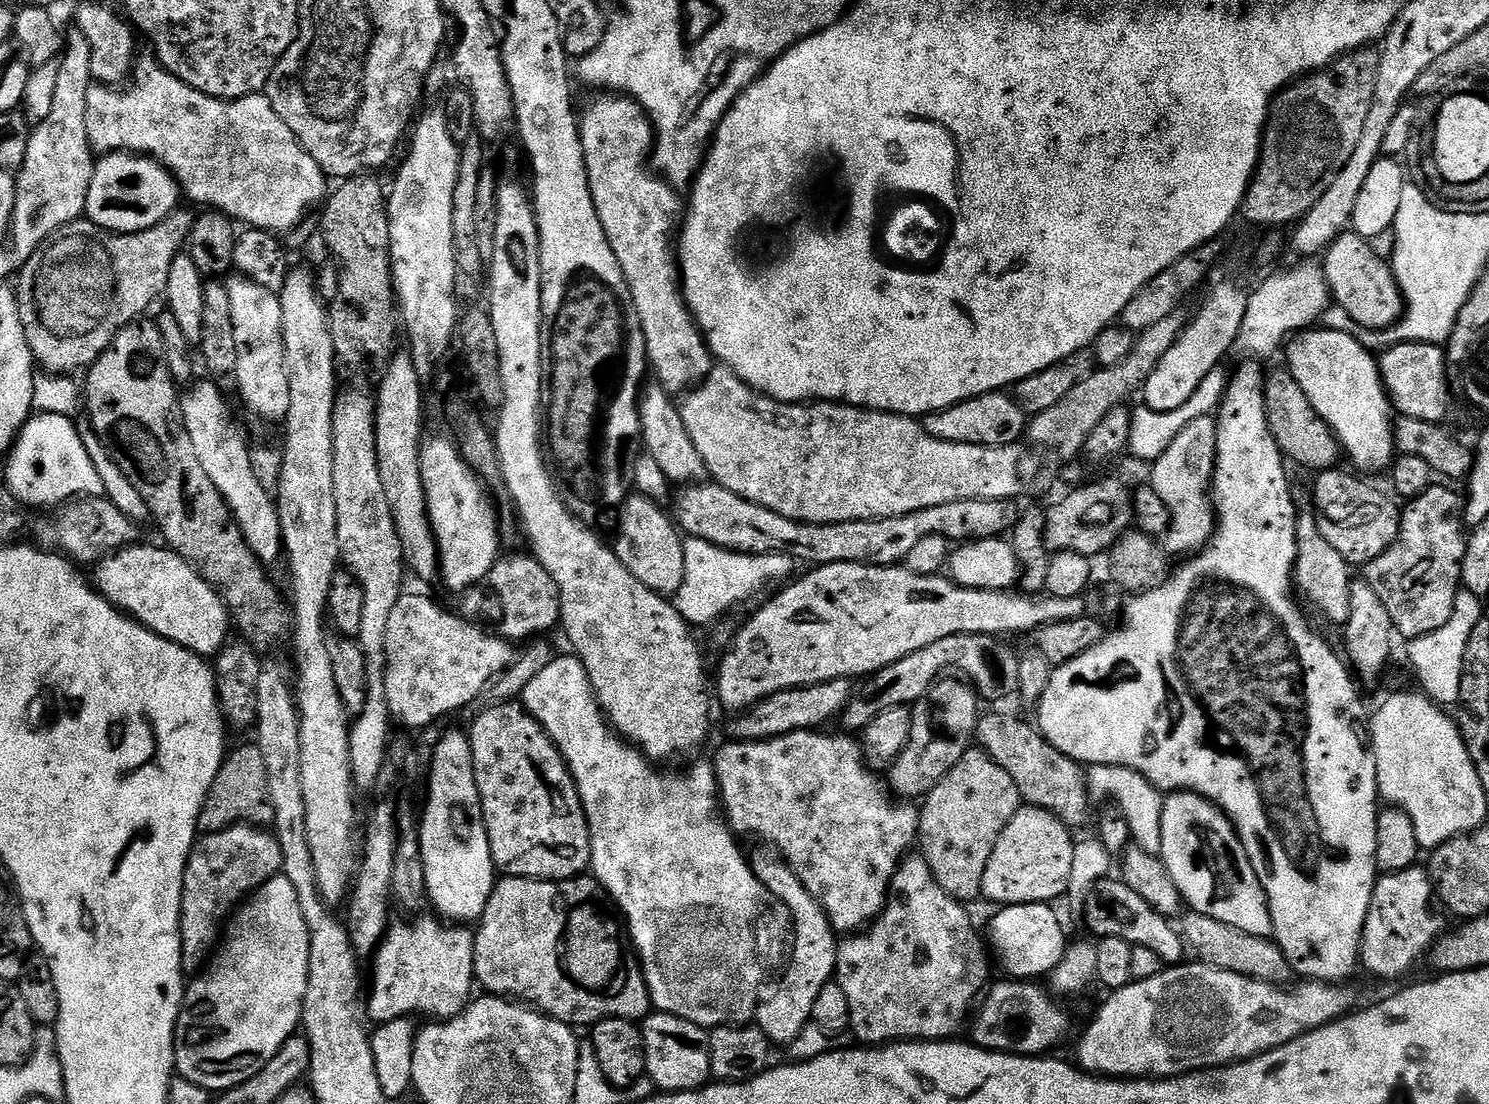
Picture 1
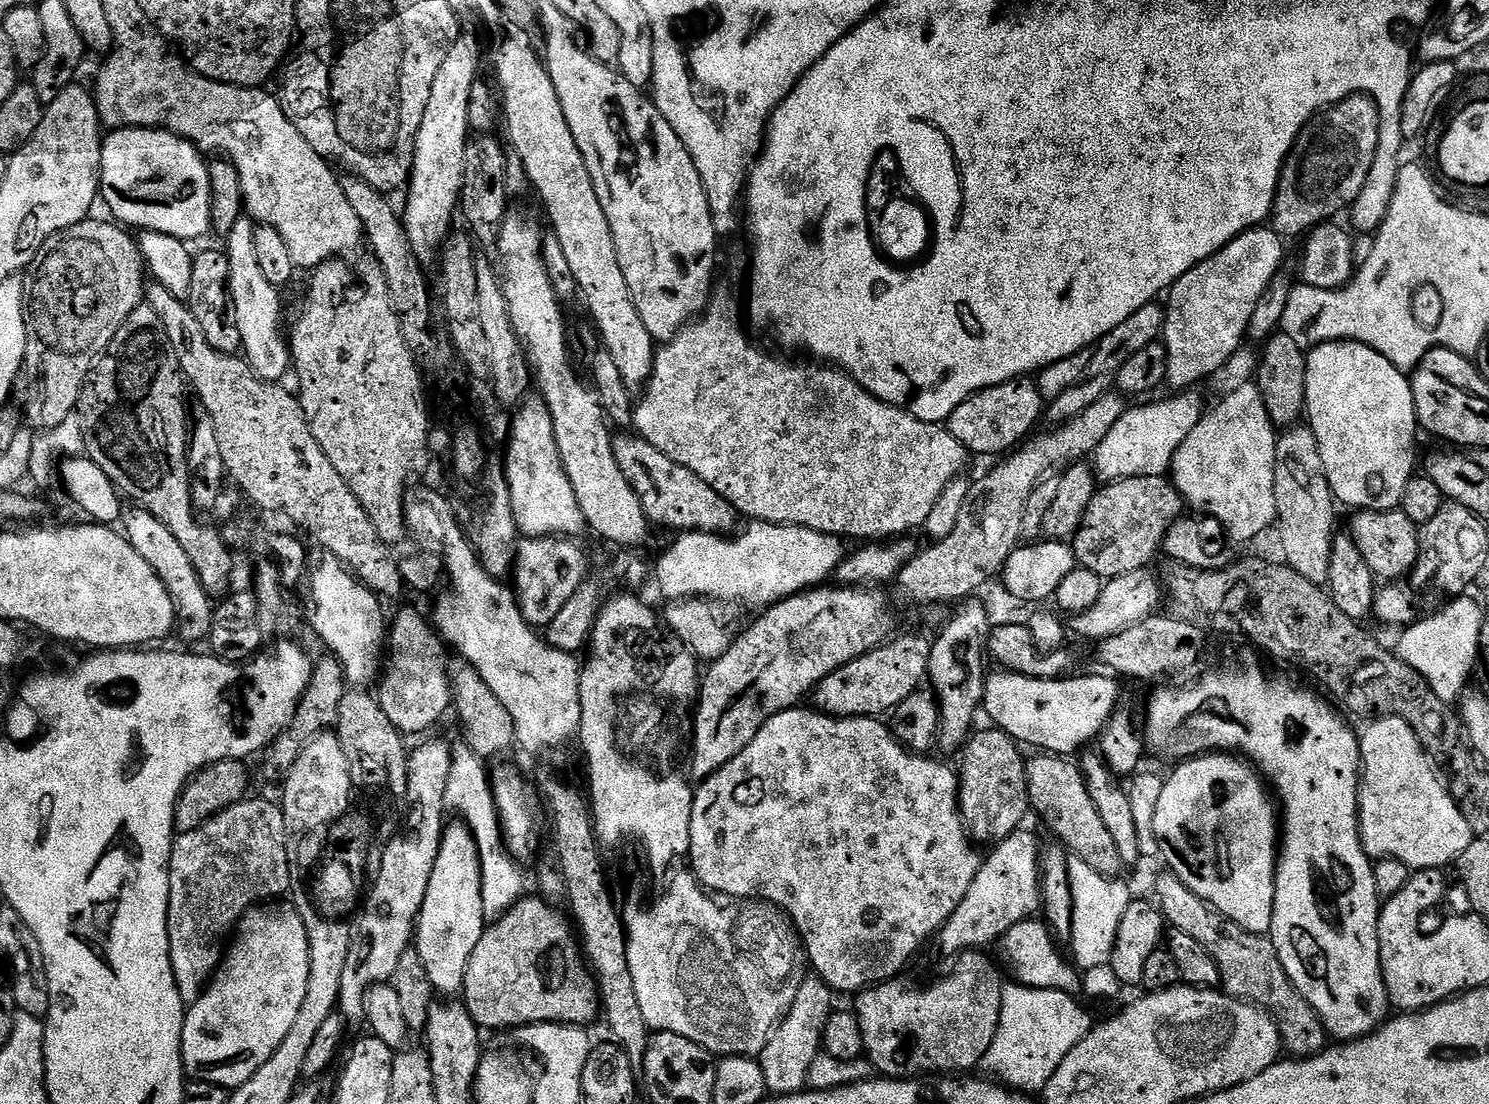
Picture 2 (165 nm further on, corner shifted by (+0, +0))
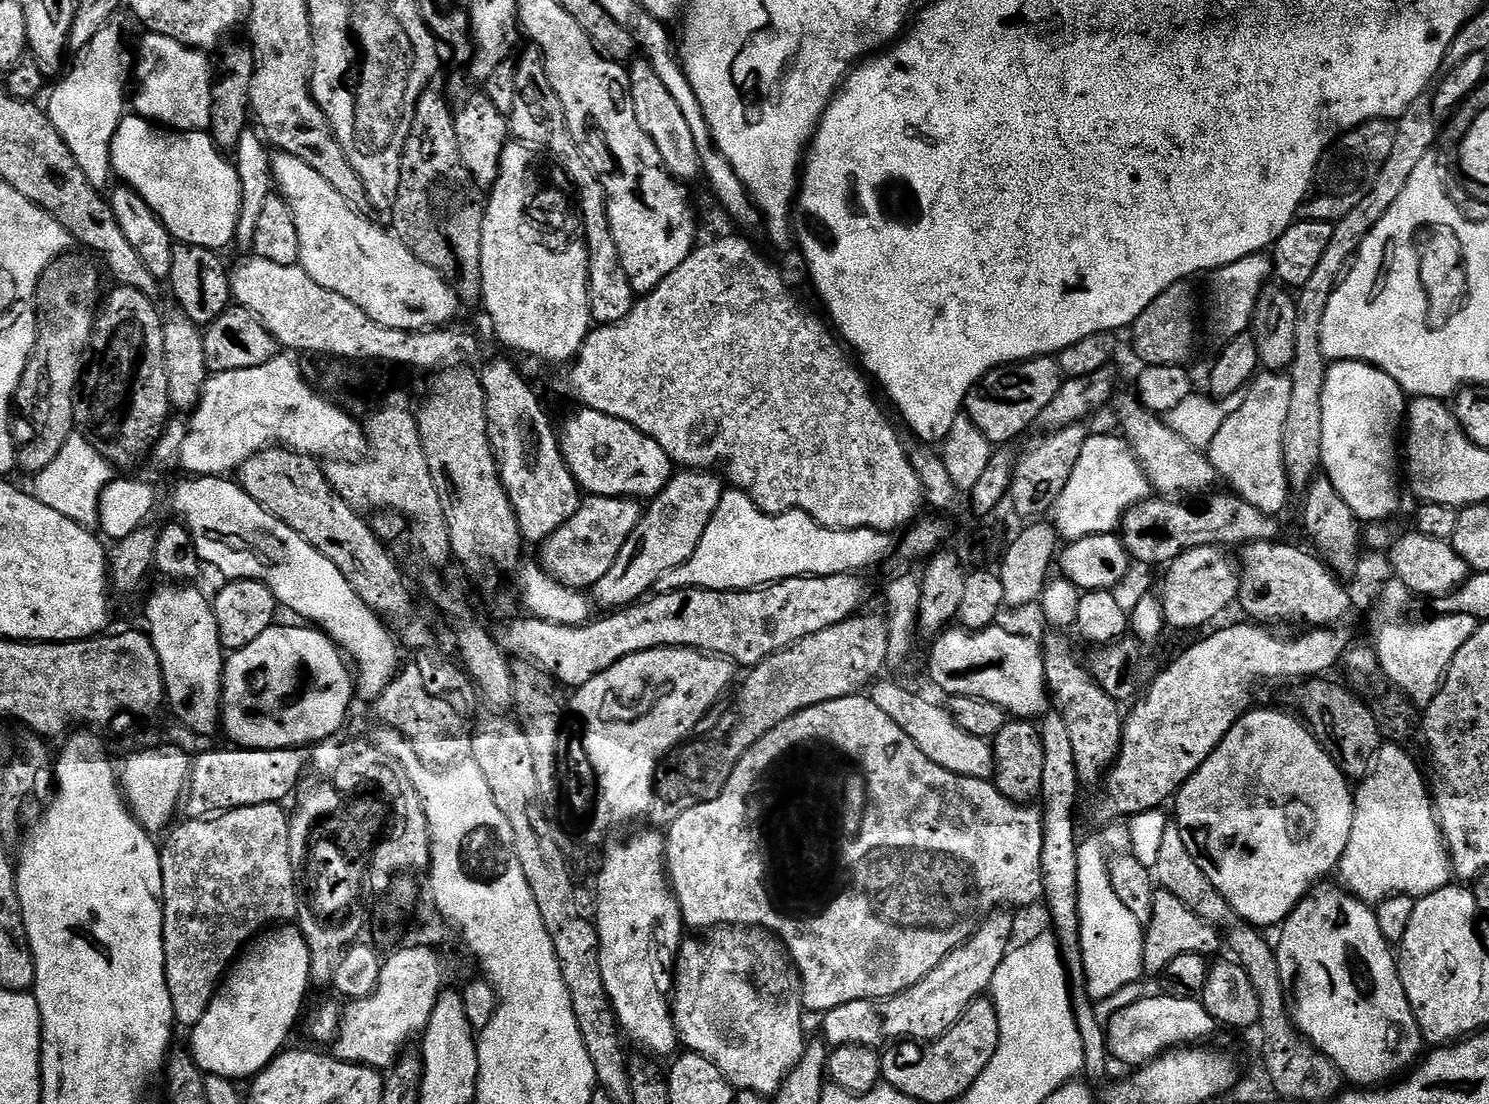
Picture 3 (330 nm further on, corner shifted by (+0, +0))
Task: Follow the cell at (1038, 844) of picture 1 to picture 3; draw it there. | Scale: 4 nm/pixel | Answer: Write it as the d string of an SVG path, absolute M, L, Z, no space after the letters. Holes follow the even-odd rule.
M997 910L992 912L981 922L980 927L972 937L962 946L958 946L922 982L902 990L898 994L888 996L884 1000L859 1000L858 1002L846 1002L846 1006L838 1006L834 1010L823 1013L824 1036L832 1048L846 1046L847 1044L857 1044L867 1048L883 1049L893 1042L931 1042L940 1040L958 1018L969 1008L975 1000L981 999L991 989L994 970L1002 966L1002 958L1010 951L1008 939L1012 936L1012 916L1013 913L1008 910Z

